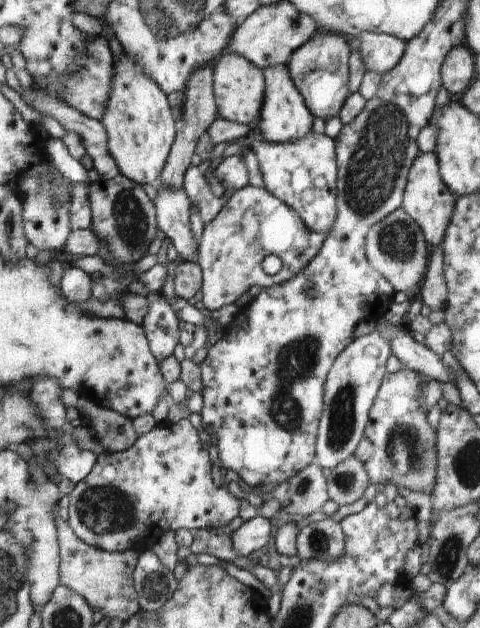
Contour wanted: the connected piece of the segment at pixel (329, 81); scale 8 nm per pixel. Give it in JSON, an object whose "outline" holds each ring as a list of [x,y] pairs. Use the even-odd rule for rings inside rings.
{"outline":[[[319,31],[312,35],[301,47],[289,57],[287,69],[298,92],[303,96],[306,108],[313,114],[327,121],[338,116],[348,92],[348,58],[350,58],[348,42],[336,34]]]}

